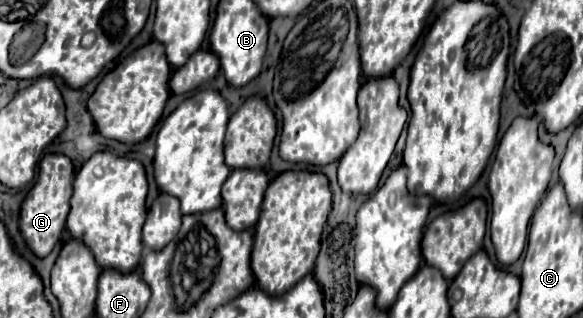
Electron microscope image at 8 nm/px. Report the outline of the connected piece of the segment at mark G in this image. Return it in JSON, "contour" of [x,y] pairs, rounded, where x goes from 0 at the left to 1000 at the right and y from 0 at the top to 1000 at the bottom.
{"contour":[[[81,484],[67,516],[67,560],[36,642],[36,736],[60,805],[77,811],[101,761],[118,673],[118,623],[125,610],[125,516],[108,484]]]}

